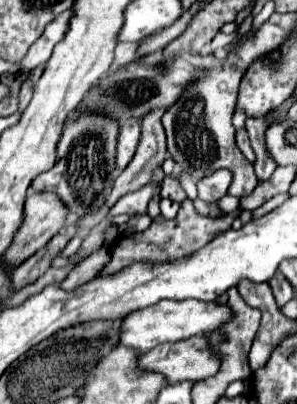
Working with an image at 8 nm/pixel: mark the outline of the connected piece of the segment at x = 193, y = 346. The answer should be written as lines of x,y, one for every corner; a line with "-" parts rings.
193,336
189,340
179,340
177,344
161,344
161,348
153,348
137,358
137,366
147,372
159,372
165,376
167,384
177,384
183,380
203,380
213,376
217,372
217,356
213,356
213,350
209,344
205,344
203,336

